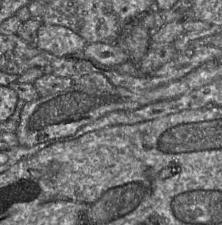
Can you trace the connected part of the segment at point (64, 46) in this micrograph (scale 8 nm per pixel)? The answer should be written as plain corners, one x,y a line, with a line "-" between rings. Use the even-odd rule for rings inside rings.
42,23
34,45
55,56
63,57
82,53
87,43
69,28

